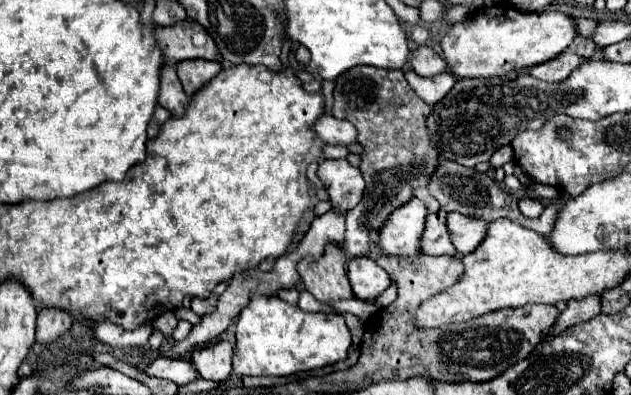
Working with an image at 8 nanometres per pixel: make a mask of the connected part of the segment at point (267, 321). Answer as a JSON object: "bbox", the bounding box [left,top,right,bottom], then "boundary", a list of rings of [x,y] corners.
{"bbox":[233,296,351,376],"boundary":[[[253,296],[237,320],[233,370],[239,376],[291,376],[347,358],[351,334],[341,314],[303,312],[277,296]]]}

